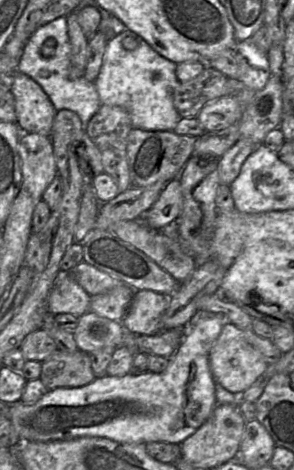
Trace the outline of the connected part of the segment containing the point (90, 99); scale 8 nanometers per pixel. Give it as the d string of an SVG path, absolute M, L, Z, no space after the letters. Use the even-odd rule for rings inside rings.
M60 16L39 26L29 37L19 59L17 72L26 74L37 82L49 97L55 110L68 109L74 111L85 126L98 111L101 102L94 82L88 81L84 76L71 79L70 67L71 43L68 36L67 21L65 16ZM50 37L56 40L56 47L52 56L45 57L42 55L41 49L45 40Z

